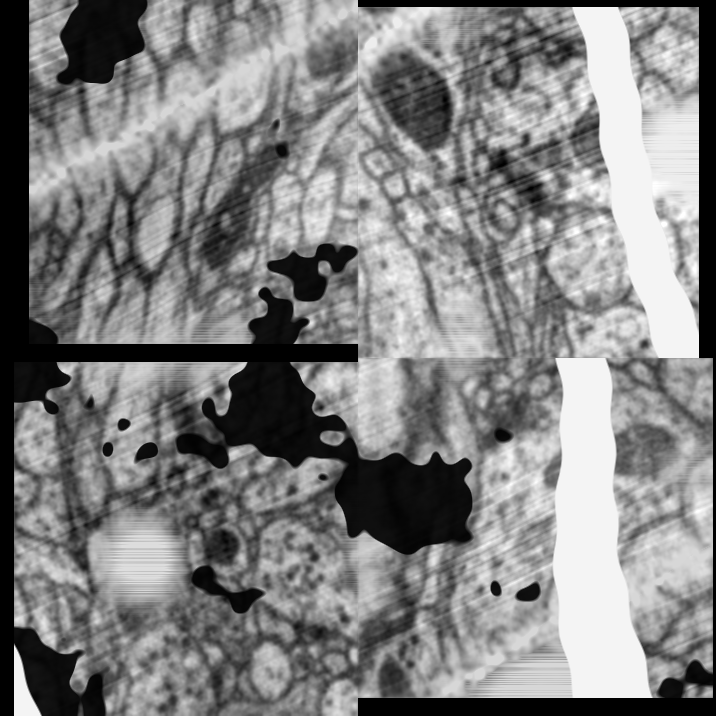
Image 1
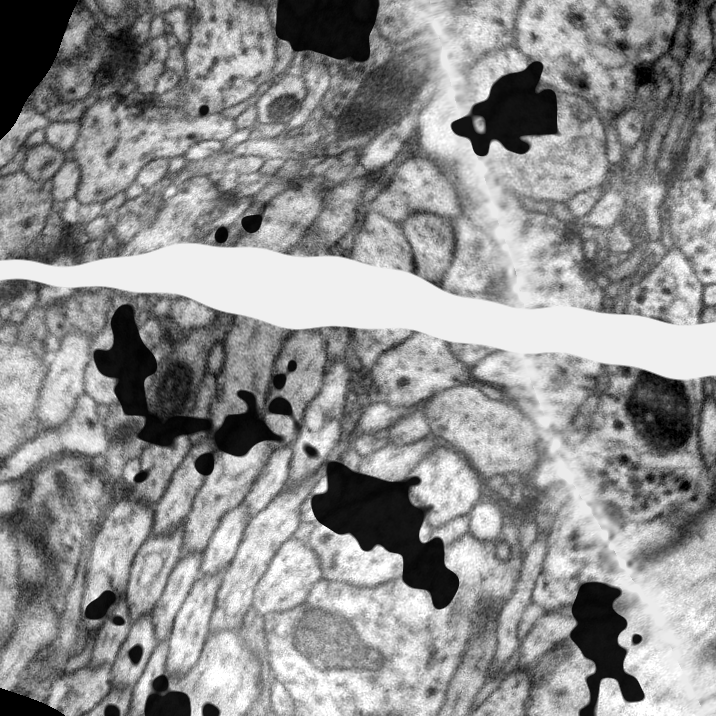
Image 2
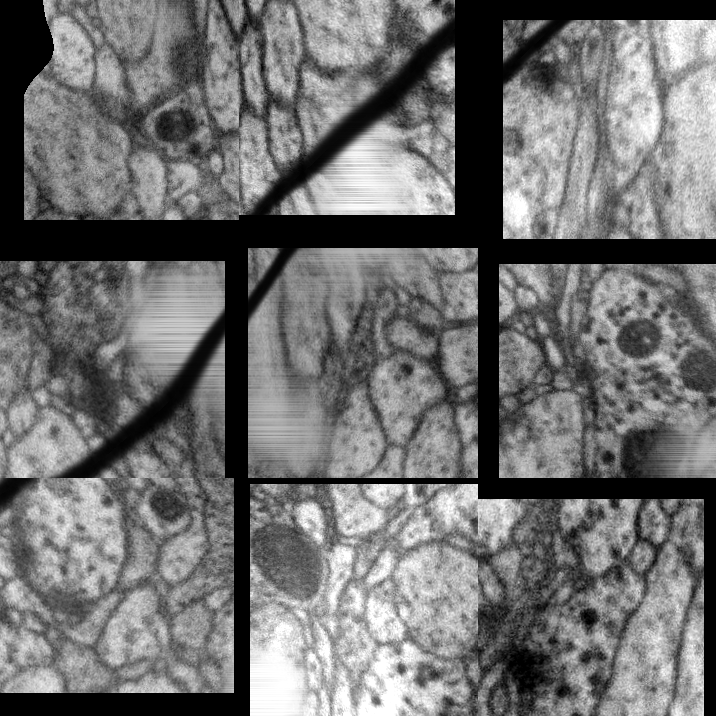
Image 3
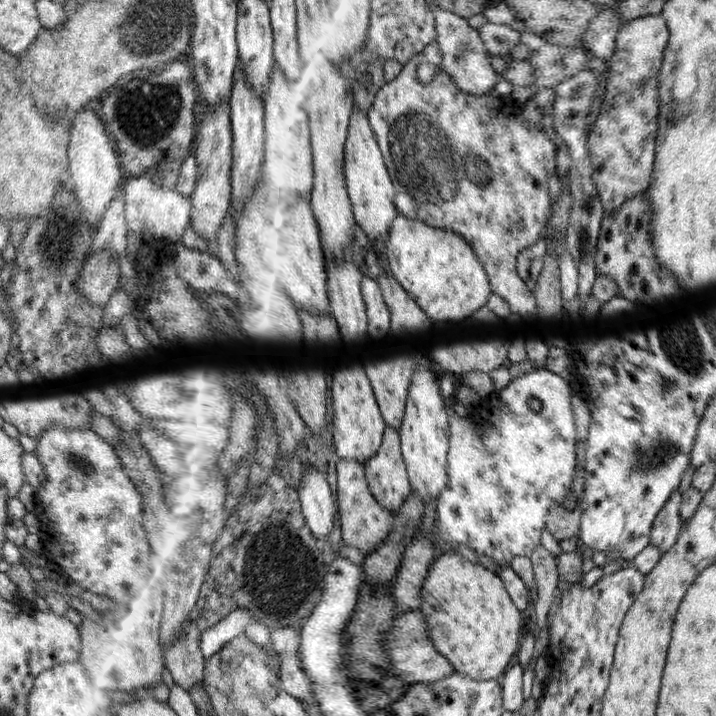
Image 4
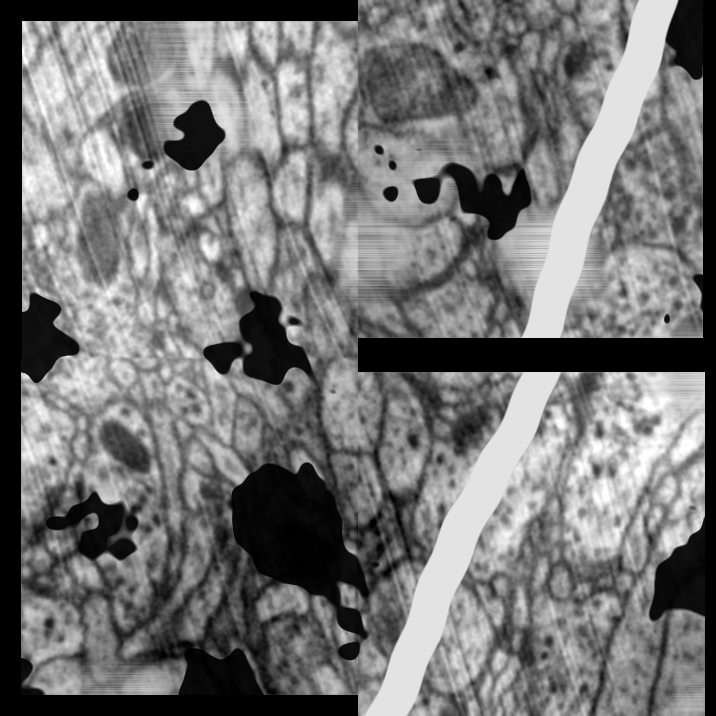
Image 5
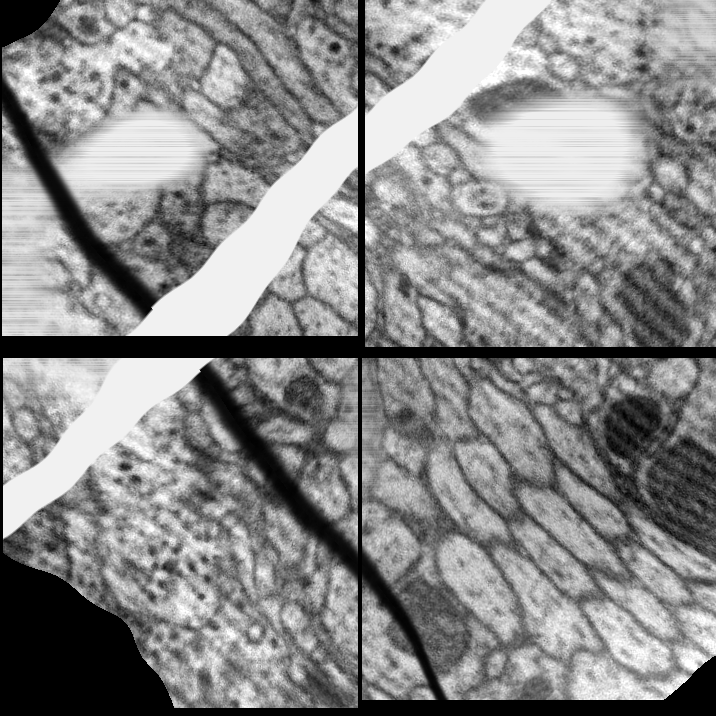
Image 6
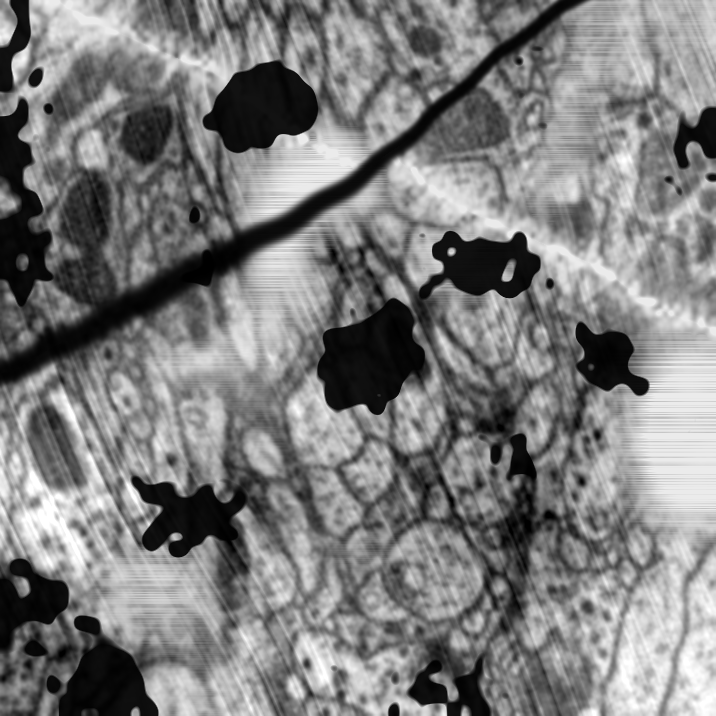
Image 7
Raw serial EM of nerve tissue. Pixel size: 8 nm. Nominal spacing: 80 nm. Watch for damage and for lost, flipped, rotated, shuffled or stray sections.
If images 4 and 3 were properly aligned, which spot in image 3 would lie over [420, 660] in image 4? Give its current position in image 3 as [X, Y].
[383, 620]

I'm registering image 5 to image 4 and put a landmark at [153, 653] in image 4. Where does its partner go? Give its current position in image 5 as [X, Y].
[185, 624]

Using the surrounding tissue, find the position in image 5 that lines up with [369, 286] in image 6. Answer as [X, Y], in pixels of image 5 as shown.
[320, 393]

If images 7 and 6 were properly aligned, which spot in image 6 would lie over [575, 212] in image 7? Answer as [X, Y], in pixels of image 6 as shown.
[284, 597]

